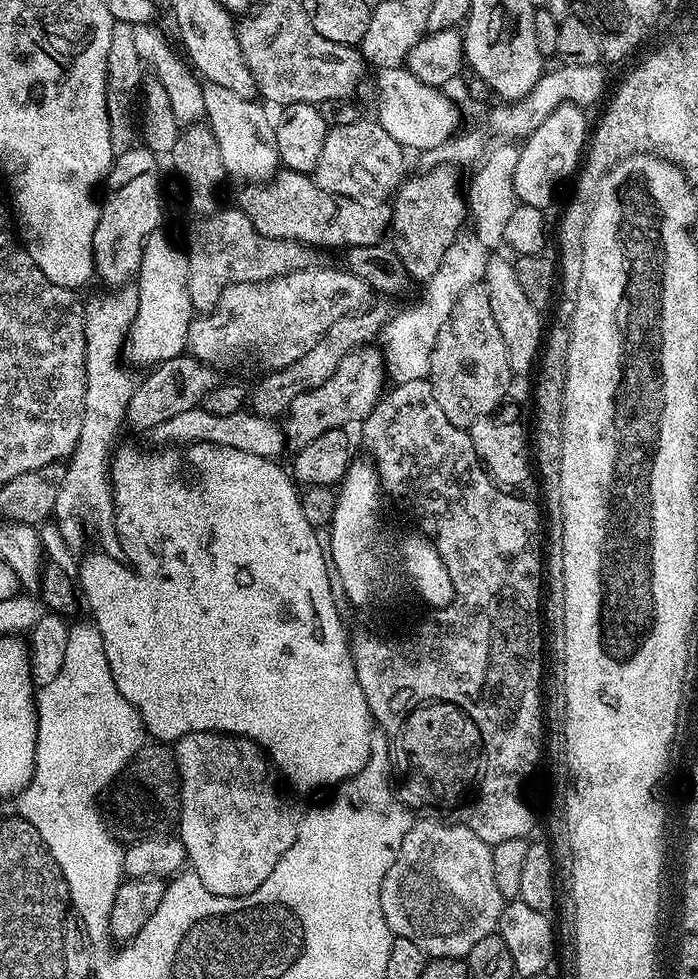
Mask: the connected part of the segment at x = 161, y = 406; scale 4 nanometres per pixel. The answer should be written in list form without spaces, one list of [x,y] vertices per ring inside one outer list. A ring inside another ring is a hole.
[[[181,354],[169,360],[163,360],[149,372],[152,373],[144,381],[141,379],[137,383],[134,394],[130,398],[126,417],[127,427],[137,428],[140,432],[151,433],[158,426],[162,426],[162,422],[170,422],[170,418],[182,414],[182,410],[194,410],[201,407],[205,396],[218,383],[217,369],[203,364],[191,354]]]

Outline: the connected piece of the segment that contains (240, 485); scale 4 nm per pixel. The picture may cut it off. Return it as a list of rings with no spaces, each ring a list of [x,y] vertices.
[[[190,444],[187,446],[168,446],[157,456],[143,456],[136,448],[115,449],[114,455],[110,460],[110,479],[112,481],[112,506],[114,509],[114,532],[120,535],[120,544],[124,547],[124,552],[128,555],[128,560],[132,563],[132,568],[127,568],[120,560],[115,560],[112,556],[107,556],[104,552],[92,552],[80,564],[80,576],[78,575],[78,584],[82,589],[83,599],[86,601],[86,608],[92,611],[91,619],[96,628],[102,634],[102,642],[106,646],[108,659],[112,661],[112,673],[114,682],[118,690],[122,690],[122,698],[130,702],[140,711],[140,717],[144,723],[145,733],[156,740],[169,740],[175,742],[181,740],[186,734],[195,732],[223,732],[230,736],[243,736],[245,740],[252,740],[260,748],[264,749],[269,760],[272,761],[275,771],[281,777],[284,776],[300,792],[316,792],[319,788],[331,789],[333,786],[339,786],[348,780],[351,776],[357,776],[366,766],[366,762],[372,757],[372,733],[374,731],[374,721],[372,712],[368,709],[366,694],[362,694],[362,686],[356,677],[354,662],[352,661],[352,650],[350,647],[349,633],[344,633],[344,624],[340,621],[340,612],[336,609],[336,596],[334,591],[334,580],[330,575],[330,560],[326,555],[326,548],[320,545],[317,529],[306,522],[306,517],[302,514],[300,505],[300,492],[290,475],[289,469],[284,468],[275,459],[259,456],[258,454],[246,454],[246,450],[234,450],[226,446],[217,444]]]

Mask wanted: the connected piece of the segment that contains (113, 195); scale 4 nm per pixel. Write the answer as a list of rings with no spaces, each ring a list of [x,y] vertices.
[[[145,146],[125,149],[112,161],[112,169],[102,188],[104,200],[102,196],[99,201],[100,221],[92,243],[95,275],[111,286],[127,285],[139,273],[144,247],[153,239],[155,232],[152,231],[164,216],[164,208],[160,205],[159,162],[158,156]]]

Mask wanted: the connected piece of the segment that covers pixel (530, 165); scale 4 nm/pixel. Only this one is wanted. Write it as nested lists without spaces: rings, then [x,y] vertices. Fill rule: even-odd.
[[[563,104],[538,126],[519,145],[518,168],[514,172],[513,186],[519,203],[545,210],[551,209],[556,187],[581,167],[586,152],[586,141],[590,136],[590,124],[584,117],[585,109],[578,104]]]

